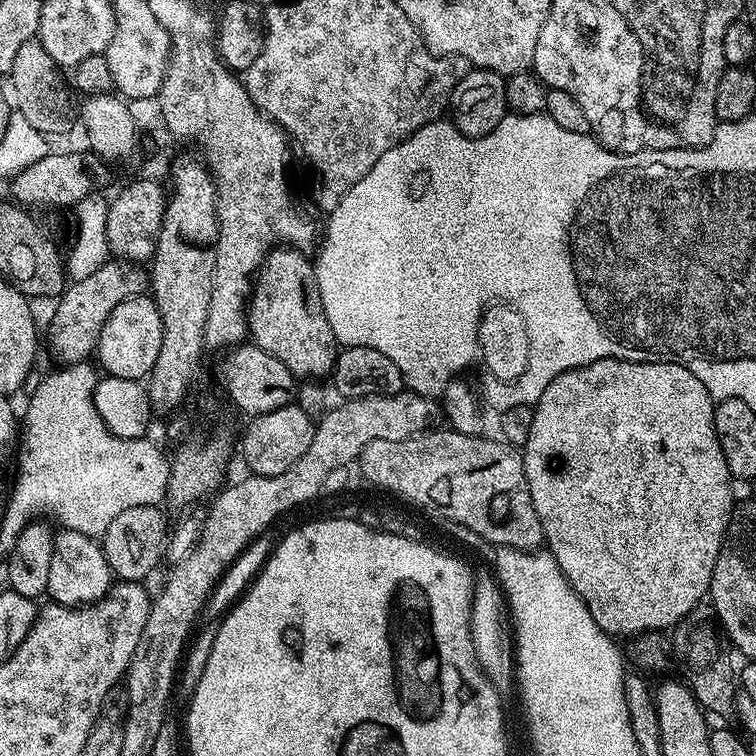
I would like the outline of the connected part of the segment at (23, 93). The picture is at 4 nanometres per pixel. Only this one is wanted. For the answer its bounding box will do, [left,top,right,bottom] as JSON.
[8,41,74,137]

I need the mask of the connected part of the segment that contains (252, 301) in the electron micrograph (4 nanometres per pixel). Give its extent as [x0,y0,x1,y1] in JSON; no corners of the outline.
[247,246,338,378]

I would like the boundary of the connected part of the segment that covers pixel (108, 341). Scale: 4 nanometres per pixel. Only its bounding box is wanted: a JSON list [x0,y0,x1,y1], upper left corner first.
[95,294,164,381]

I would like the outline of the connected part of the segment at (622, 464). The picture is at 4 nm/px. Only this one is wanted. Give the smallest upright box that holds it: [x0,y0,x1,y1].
[522,360,734,638]

